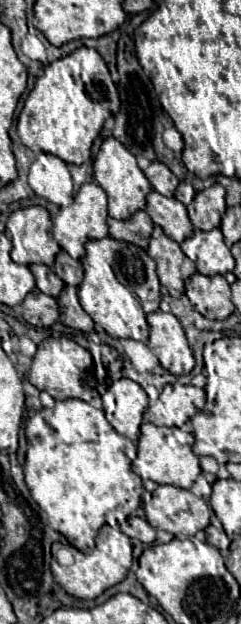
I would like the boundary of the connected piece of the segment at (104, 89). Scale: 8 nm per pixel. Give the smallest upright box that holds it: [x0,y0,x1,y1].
[17,48,119,164]

